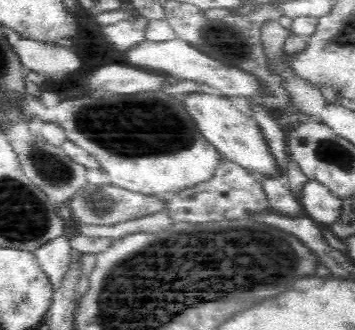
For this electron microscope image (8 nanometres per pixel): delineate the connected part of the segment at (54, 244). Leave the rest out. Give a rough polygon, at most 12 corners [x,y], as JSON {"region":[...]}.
{"region":[[61,236],[34,250],[54,290],[71,267],[69,240]]}

